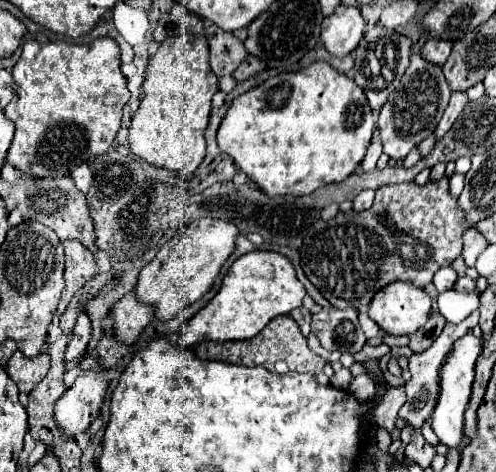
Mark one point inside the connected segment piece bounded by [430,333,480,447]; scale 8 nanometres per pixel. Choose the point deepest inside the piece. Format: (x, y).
(456, 377)

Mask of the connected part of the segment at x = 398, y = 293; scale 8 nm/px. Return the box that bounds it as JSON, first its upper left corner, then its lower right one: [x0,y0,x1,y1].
[368,283,430,335]

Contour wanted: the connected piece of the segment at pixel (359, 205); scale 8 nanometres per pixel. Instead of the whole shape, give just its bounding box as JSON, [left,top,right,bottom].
[354,189,374,211]

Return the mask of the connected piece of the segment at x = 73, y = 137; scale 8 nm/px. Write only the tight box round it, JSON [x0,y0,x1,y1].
[4,37,130,177]

